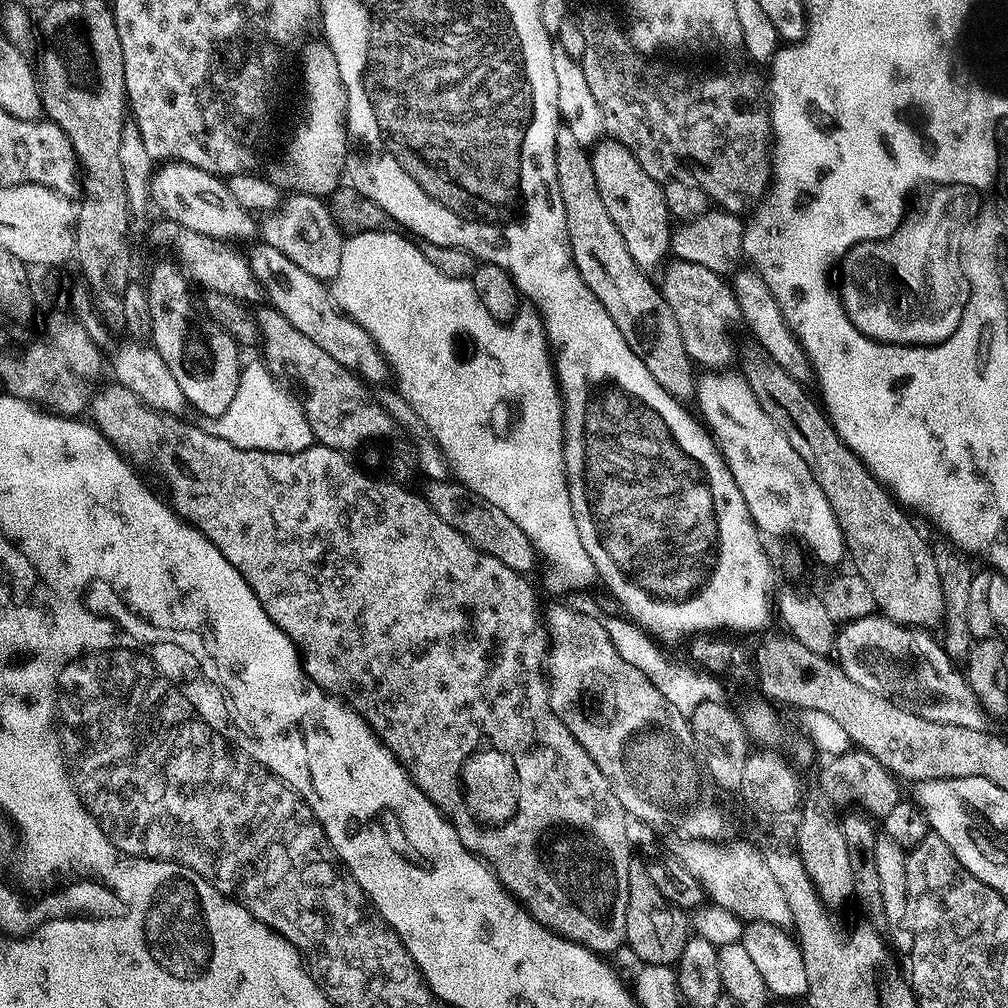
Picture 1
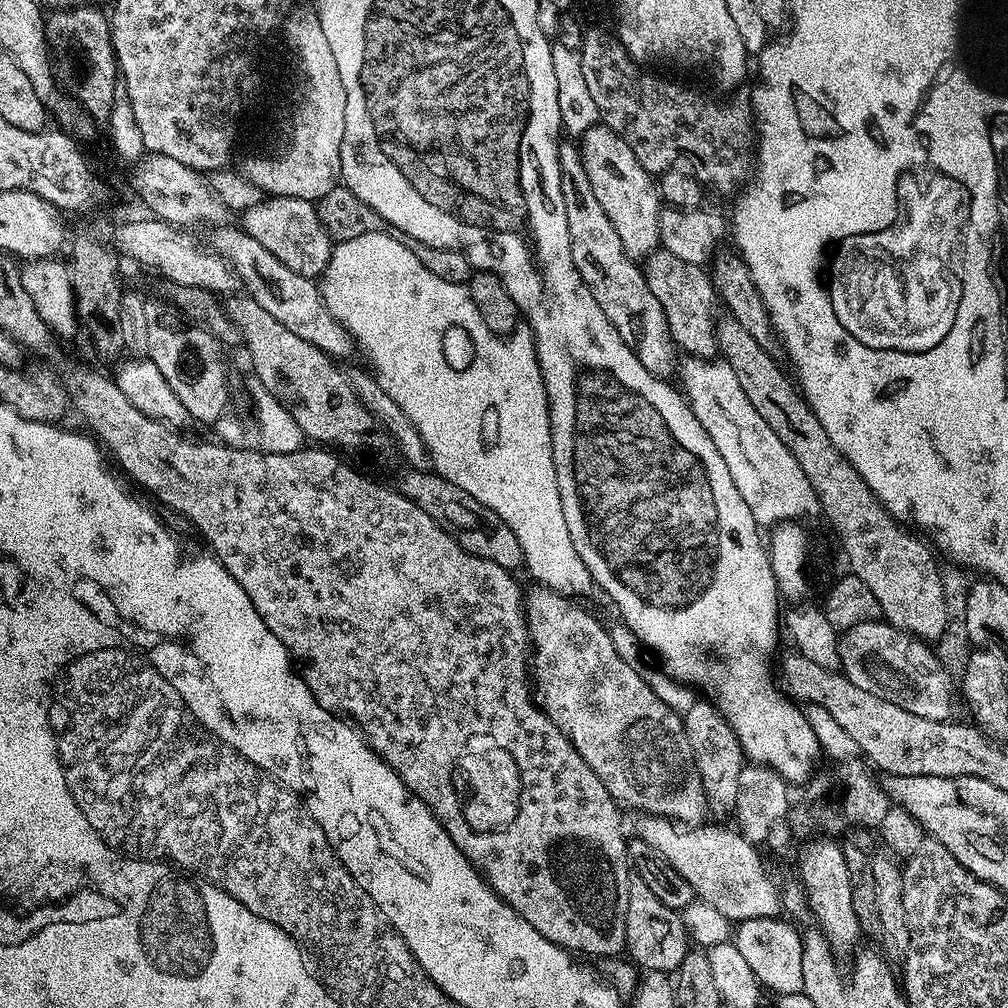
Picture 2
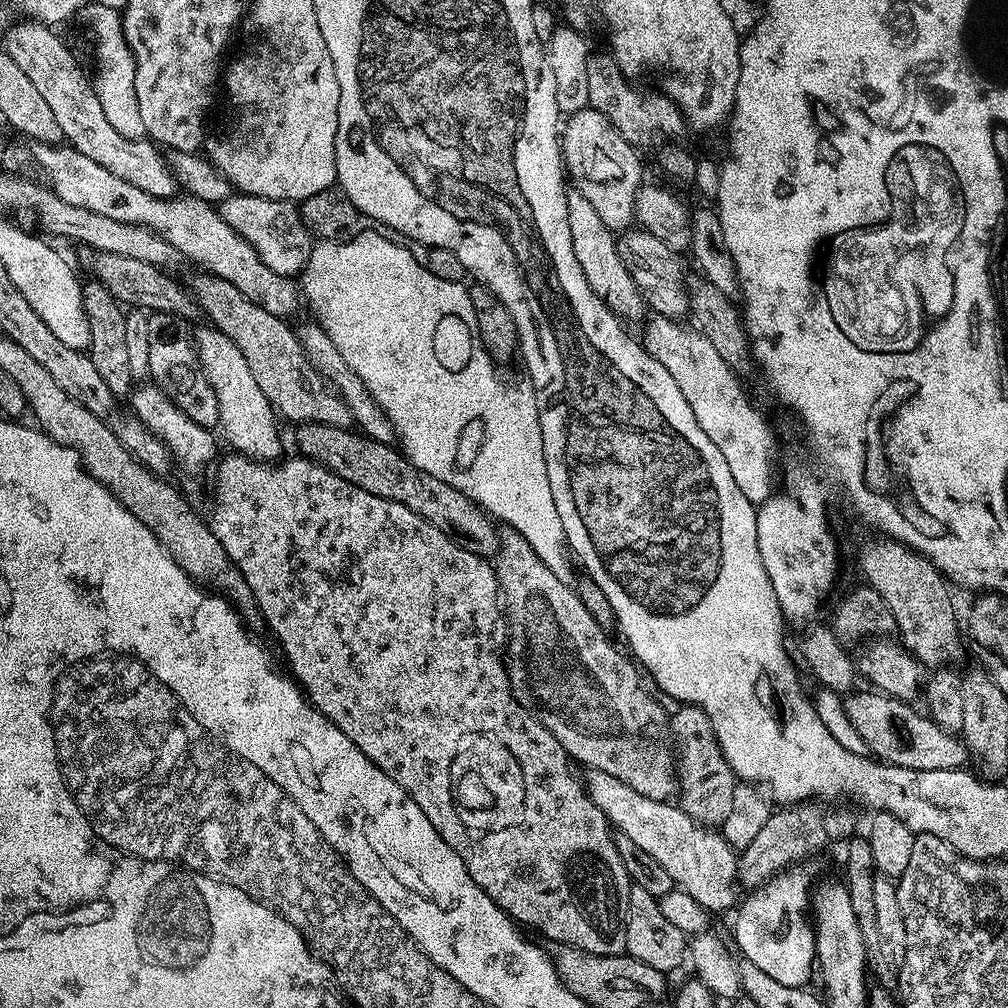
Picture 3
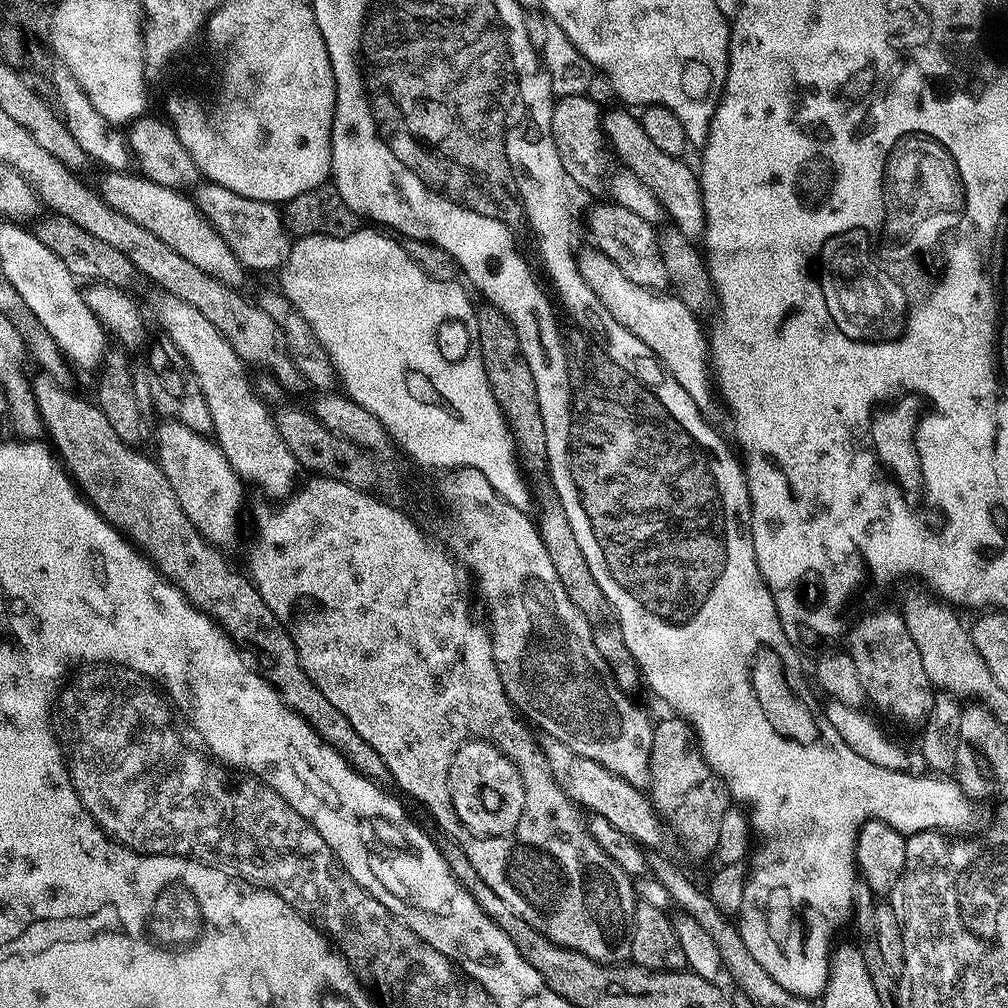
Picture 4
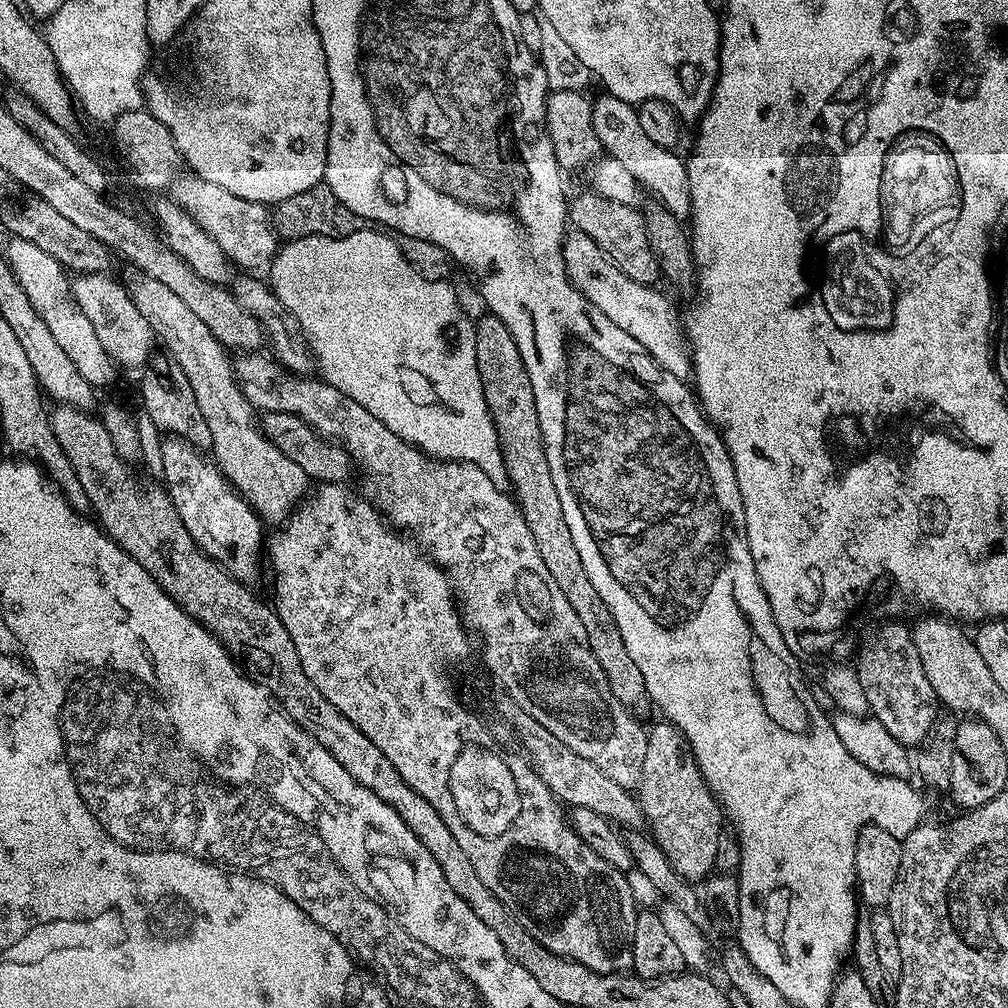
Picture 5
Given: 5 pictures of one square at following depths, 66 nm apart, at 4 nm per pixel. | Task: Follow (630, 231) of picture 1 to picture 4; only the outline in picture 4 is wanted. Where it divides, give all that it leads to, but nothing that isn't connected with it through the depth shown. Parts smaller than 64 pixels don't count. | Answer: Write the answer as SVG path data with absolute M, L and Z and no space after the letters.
M587 94L559 97L552 110L552 137L565 177L584 192L602 191L608 176L608 163L613 162L614 156L604 134L601 105Z

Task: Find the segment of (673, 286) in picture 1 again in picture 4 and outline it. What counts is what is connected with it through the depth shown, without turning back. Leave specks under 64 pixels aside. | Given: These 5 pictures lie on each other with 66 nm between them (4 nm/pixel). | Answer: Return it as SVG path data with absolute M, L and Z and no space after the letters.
M612 202L593 210L588 216L588 226L592 230L599 251L626 274L630 282L638 282L638 286L653 290L664 290L669 287L666 262L663 261L658 243L657 229L650 222L638 218L633 211L624 209L622 205Z

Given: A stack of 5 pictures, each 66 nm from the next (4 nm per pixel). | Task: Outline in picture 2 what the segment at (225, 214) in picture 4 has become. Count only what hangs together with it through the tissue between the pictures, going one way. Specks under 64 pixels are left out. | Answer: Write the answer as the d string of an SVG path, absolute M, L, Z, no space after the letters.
M273 196L261 198L257 204L242 213L242 229L254 242L262 242L278 262L286 262L290 270L303 276L323 277L332 257L334 241L322 226L313 201L293 196Z

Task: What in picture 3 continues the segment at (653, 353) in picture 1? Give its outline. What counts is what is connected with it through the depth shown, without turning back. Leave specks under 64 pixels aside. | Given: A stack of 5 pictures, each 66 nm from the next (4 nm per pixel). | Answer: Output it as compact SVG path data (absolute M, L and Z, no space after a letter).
M575 190L568 194L568 221L570 222L570 242L574 242L574 254L578 257L578 266L582 266L582 274L586 274L586 282L590 282L590 290L602 298L602 302L621 321L636 320L646 312L646 301L640 287L634 282L630 270L622 262L616 249L617 237L602 222L601 216L594 211L594 206Z

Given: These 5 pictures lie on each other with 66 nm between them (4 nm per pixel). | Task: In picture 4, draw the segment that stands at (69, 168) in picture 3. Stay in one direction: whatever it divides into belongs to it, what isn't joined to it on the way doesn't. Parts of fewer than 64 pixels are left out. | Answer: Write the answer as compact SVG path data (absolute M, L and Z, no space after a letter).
M125 170L103 173L104 177L100 180L98 195L101 200L104 200L106 206L110 210L122 214L130 222L138 222L138 226L142 226L142 230L150 230L150 234L154 234L154 238L162 238L162 242L166 242L166 246L170 246L170 250L182 254L182 258L186 258L186 262L198 266L198 270L206 270L206 274L210 274L210 278L218 278L218 282L231 288L243 289L245 287L243 285L244 275L246 275L243 262L226 244L222 234L218 234L218 230L212 223L200 213L195 199L175 188L158 186L158 182L147 180L142 174L133 172Z

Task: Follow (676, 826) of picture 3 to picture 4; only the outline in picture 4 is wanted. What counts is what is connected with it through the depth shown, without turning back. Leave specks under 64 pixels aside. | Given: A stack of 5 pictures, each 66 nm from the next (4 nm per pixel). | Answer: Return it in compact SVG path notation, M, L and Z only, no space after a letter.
M548 738L543 741L542 747L556 784L562 786L562 790L575 804L579 804L585 813L606 818L606 822L612 823L617 830L622 830L622 834L630 834L630 838L637 840L645 849L656 850L652 848L658 847L663 842L664 828L666 832L665 821L653 808L651 799L641 789L630 786L630 782L618 778L618 774L610 774L610 770L606 770L606 766L598 766L598 762L590 762L590 758L582 758L578 754L574 754L574 750L570 750L570 746L566 746L562 742Z

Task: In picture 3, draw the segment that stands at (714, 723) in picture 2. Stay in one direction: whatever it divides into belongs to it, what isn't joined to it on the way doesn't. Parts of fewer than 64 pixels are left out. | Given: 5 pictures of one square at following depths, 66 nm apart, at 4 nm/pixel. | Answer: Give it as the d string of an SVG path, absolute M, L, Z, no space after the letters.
M685 704L677 709L670 716L670 735L678 757L678 807L696 823L719 829L730 814L738 777L722 754L706 710L697 704Z

